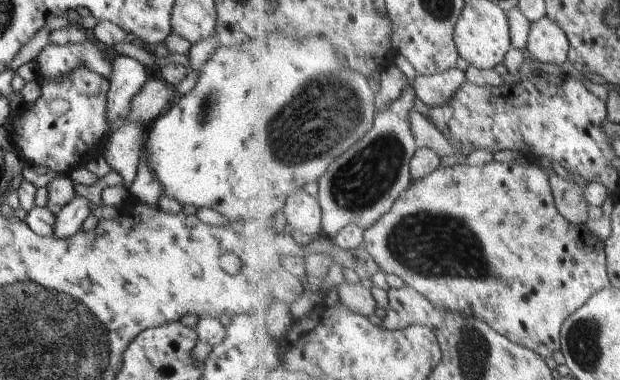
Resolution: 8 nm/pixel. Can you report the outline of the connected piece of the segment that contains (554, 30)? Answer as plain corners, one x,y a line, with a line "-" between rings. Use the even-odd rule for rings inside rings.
549,16
532,22
526,55
535,63
565,63
570,54
570,39
566,31

